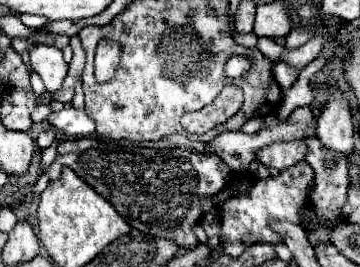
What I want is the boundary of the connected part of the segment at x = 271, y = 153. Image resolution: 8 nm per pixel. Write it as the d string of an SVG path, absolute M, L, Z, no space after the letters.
M292 140L292 142L274 142L266 148L258 150L258 160L270 168L286 170L298 162L304 160L308 152L308 146L304 140Z

